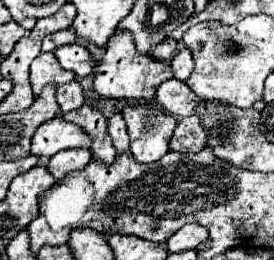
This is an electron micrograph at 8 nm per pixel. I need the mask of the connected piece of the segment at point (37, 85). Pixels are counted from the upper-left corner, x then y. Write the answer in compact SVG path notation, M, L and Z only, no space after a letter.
M40 53L30 67L30 83L34 89L34 95L38 97L40 91L44 89L44 85L54 83L54 85L62 85L74 79L74 73L66 71L60 67L58 59L54 57L54 53Z

